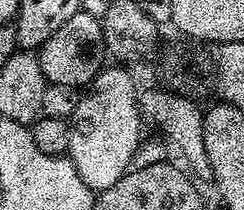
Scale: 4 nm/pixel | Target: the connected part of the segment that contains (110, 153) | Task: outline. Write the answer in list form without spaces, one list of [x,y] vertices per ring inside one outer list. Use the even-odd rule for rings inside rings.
[[[109,65],[102,68],[100,74],[78,98],[75,113],[69,120],[68,158],[75,165],[76,172],[79,173],[83,183],[94,193],[106,191],[119,181],[119,177],[126,174],[141,144],[139,135],[141,129],[143,130],[143,122],[138,107],[139,86],[137,87],[128,71],[130,71],[128,68],[121,65]]]

